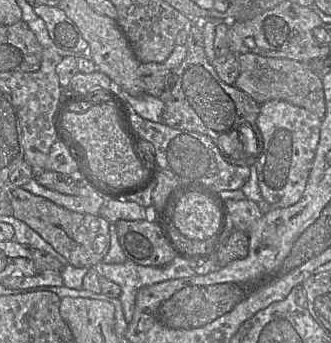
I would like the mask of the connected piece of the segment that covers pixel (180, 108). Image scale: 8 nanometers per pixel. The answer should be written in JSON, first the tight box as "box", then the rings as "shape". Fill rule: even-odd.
{"box":[159,21,263,167],"shape":[[[192,21],[194,24],[185,44],[186,57],[177,69],[172,70],[169,83],[159,97],[164,103],[163,123],[175,129],[209,136],[226,161],[250,167],[257,162],[263,150],[263,138],[257,126],[261,104],[219,77],[205,53],[203,23]]]}

